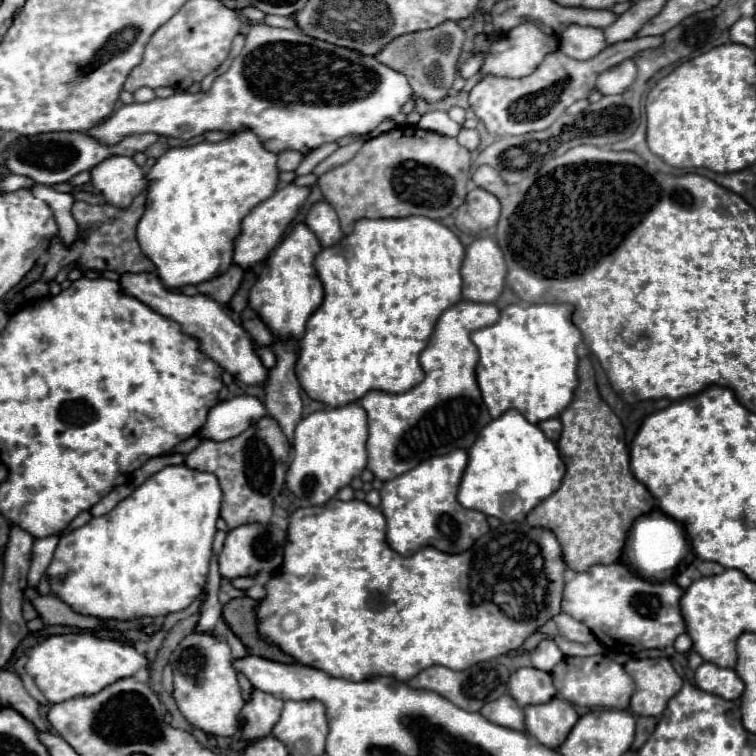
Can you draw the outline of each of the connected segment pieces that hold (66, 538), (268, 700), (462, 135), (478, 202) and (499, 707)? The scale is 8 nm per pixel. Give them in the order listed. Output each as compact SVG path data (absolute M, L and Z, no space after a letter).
M186 465L164 467L110 513L92 517L86 525L60 537L54 559L46 569L52 593L70 605L72 611L98 619L126 621L134 617L160 617L186 609L202 593L208 577L220 501L222 491L216 475L194 471Z
M252 689L248 703L242 707L240 713L240 717L246 719L246 725L242 727L244 739L256 739L268 735L276 725L276 721L280 719L282 707L284 707L282 699Z
M462 127L460 133L458 133L458 137L456 137L456 141L460 141L460 145L464 145L468 151L474 151L478 147L478 143L480 143L480 137L478 137L476 129Z
M476 187L466 195L466 201L458 207L454 215L456 227L466 235L478 235L494 227L498 217L500 217L500 201L480 187Z
M504 695L496 701L490 701L488 705L484 705L480 709L480 713L496 725L516 729L516 731L524 729L524 713L522 713L520 705L510 695Z

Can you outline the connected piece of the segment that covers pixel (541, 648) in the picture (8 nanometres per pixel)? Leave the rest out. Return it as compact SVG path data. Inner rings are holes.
M552 639L540 641L540 645L530 653L532 667L542 669L542 671L550 671L562 659L564 659L564 655L562 655L562 651L558 649L558 645Z

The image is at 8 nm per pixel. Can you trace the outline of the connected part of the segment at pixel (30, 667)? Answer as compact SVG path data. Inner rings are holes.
M70 633L70 635L52 635L40 645L32 647L26 661L26 673L34 679L38 689L52 705L78 695L98 693L100 689L112 685L112 681L132 677L146 665L148 665L146 657L130 643L120 643L114 639L98 639L90 633Z

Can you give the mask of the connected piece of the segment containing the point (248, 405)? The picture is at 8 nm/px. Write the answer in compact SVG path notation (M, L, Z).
M238 395L230 401L222 401L214 405L208 413L206 423L200 433L204 439L226 441L240 435L244 429L266 417L268 409L264 403L252 395Z

